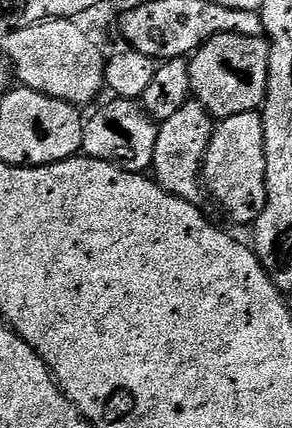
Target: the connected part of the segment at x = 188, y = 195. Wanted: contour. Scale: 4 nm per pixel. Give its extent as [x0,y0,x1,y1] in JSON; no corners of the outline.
[151,99,214,202]

